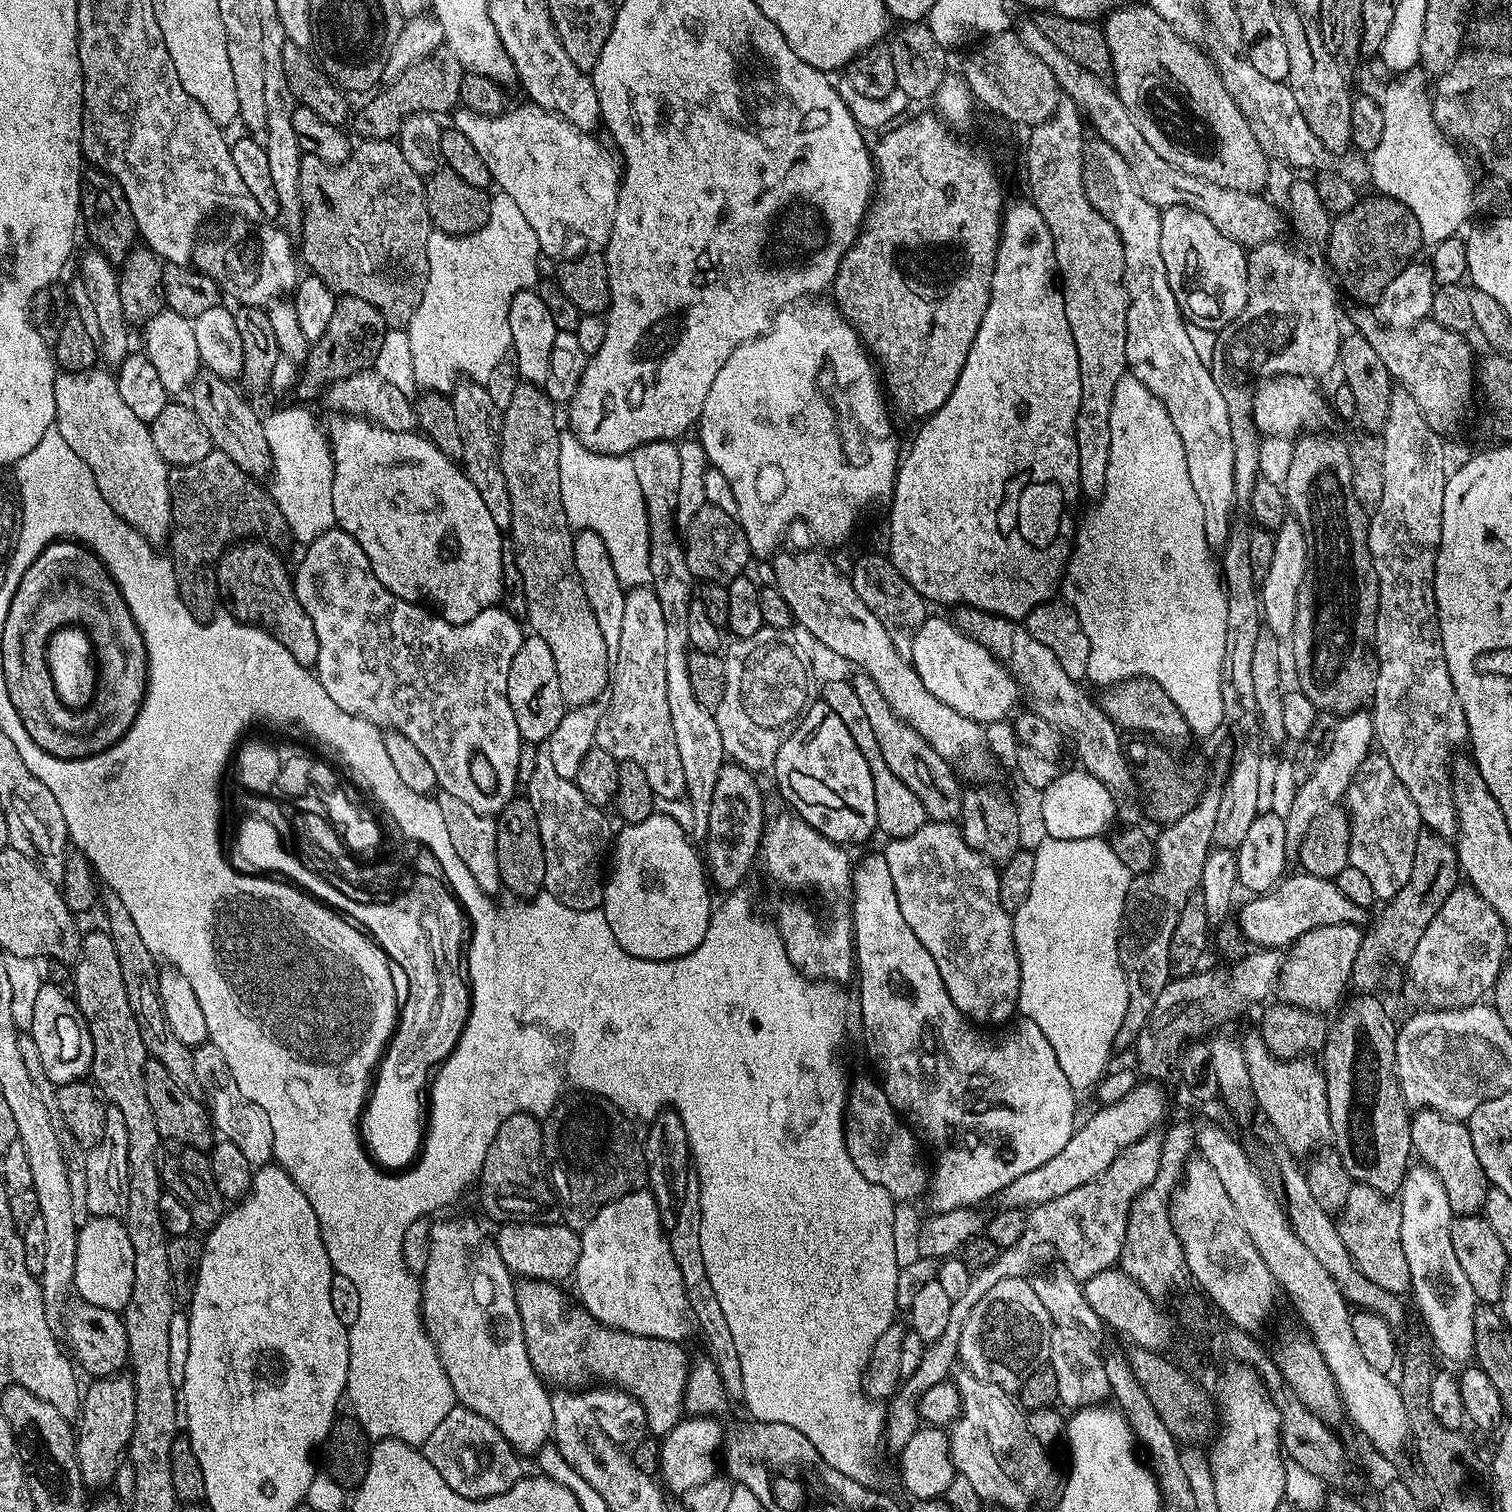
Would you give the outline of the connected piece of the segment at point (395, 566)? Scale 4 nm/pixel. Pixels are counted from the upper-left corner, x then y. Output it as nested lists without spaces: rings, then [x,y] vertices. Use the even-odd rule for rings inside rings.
[[[363,416],[329,417],[326,435],[336,475],[332,479],[334,518],[338,527],[362,546],[362,554],[366,554],[378,582],[398,598],[423,602],[451,624],[465,624],[487,613],[501,599],[504,590],[502,530],[494,526],[494,518],[490,518],[463,467],[446,458],[419,431],[386,430]]]

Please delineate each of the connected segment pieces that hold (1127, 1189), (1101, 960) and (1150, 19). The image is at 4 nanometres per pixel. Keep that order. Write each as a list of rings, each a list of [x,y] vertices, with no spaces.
[[[1159,1135],[1144,1136],[1126,1146],[1093,1181],[1086,1182],[1060,1198],[1033,1207],[1028,1212],[1022,1238],[1018,1238],[1014,1246],[1003,1249],[990,1266],[972,1273],[966,1294],[952,1302],[950,1322],[946,1322],[946,1330],[927,1347],[915,1374],[905,1377],[889,1399],[890,1404],[887,1403],[884,1439],[887,1453],[889,1450],[892,1456],[898,1456],[906,1448],[922,1424],[921,1398],[930,1390],[930,1386],[945,1383],[953,1375],[960,1354],[962,1326],[966,1326],[966,1318],[970,1318],[970,1310],[974,1310],[982,1294],[987,1294],[993,1286],[998,1286],[1000,1280],[1006,1278],[1032,1278],[1041,1270],[1047,1269],[1053,1263],[1051,1260],[1060,1259],[1058,1261],[1065,1271],[1079,1282],[1089,1280],[1094,1274],[1113,1267],[1119,1261],[1126,1242],[1130,1210],[1141,1194],[1152,1185],[1160,1169],[1161,1143]]]
[[[1044,838],[1041,841],[1034,848],[1036,873],[1034,882],[1030,882],[1030,894],[1012,918],[1014,946],[1020,963],[1018,1012],[1046,1034],[1046,1042],[1054,1046],[1054,1058],[1058,1058],[1066,1082],[1070,1082],[1073,1092],[1083,1094],[1087,1088],[1095,1089],[1109,1071],[1108,1059],[1114,1053],[1118,1030],[1122,1030],[1126,1018],[1128,987],[1119,964],[1119,926],[1116,924],[1118,901],[1126,893],[1123,876],[1126,866],[1104,838]]]
[[[1129,3],[1127,6],[1115,9],[1103,17],[1102,31],[1106,40],[1106,46],[1110,50],[1110,58],[1112,59],[1112,71],[1111,75],[1116,76],[1116,82],[1114,81],[1114,89],[1121,99],[1122,105],[1129,111],[1130,118],[1138,126],[1142,132],[1146,142],[1150,144],[1151,149],[1159,155],[1159,157],[1166,159],[1172,163],[1178,170],[1184,171],[1186,174],[1198,176],[1202,179],[1209,180],[1212,183],[1217,183],[1218,186],[1226,186],[1237,188],[1240,191],[1263,193],[1264,187],[1268,184],[1268,156],[1269,153],[1265,150],[1265,147],[1260,143],[1257,131],[1254,129],[1253,123],[1249,120],[1249,117],[1244,115],[1241,111],[1240,105],[1236,102],[1236,97],[1229,94],[1226,90],[1226,86],[1222,82],[1220,73],[1211,59],[1206,60],[1199,52],[1197,45],[1191,40],[1183,40],[1178,34],[1171,29],[1169,23],[1164,22],[1162,18],[1154,12],[1152,8],[1147,6],[1139,6]]]

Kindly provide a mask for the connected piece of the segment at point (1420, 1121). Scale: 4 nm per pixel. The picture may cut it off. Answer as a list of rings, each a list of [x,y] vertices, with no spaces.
[[[1433,1108],[1417,1111],[1411,1117],[1412,1146],[1417,1157],[1421,1156],[1427,1168],[1435,1172],[1442,1190],[1446,1190],[1446,1202],[1456,1216],[1474,1216],[1483,1209],[1489,1190],[1488,1175],[1474,1154],[1474,1142],[1470,1138],[1467,1123],[1451,1120]]]

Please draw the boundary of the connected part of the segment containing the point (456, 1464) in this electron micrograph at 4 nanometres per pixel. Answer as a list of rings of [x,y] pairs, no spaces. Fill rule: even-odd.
[[[463,1406],[452,1408],[450,1414],[442,1418],[434,1434],[426,1438],[422,1451],[430,1466],[442,1474],[446,1486],[450,1486],[454,1494],[462,1494],[462,1498],[485,1500],[510,1490],[510,1486],[522,1478],[521,1457],[512,1449],[502,1430],[498,1430],[494,1422],[486,1422],[482,1414],[474,1414],[474,1410]]]

